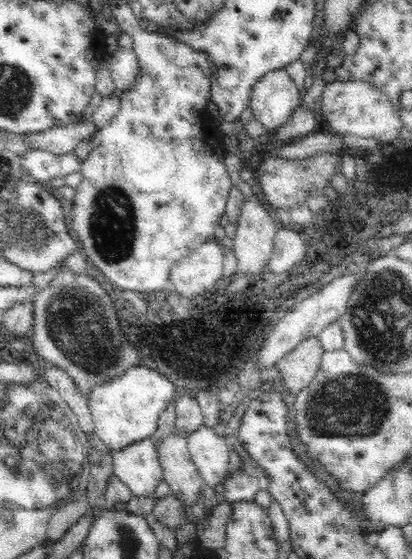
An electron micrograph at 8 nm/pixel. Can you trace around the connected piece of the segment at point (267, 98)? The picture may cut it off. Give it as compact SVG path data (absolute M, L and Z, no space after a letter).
M284 68L270 71L259 79L251 87L249 106L252 110L253 119L258 119L267 131L275 130L284 125L294 110L301 106L302 91L296 88L296 84L289 77Z

